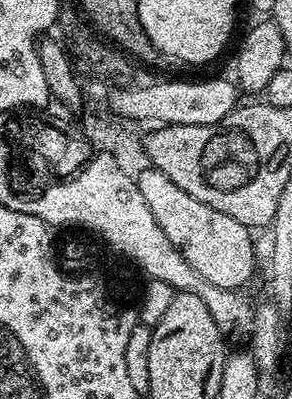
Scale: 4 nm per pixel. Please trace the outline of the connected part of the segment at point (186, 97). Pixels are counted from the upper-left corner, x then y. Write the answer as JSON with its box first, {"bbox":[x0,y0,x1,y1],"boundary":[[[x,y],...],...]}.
{"bbox":[104,79,239,125],"boundary":[[[174,79],[171,83],[159,81],[151,88],[143,90],[131,90],[114,85],[110,87],[110,92],[105,93],[104,100],[111,110],[124,118],[143,121],[155,119],[153,122],[158,125],[168,123],[172,125],[212,125],[216,121],[220,121],[229,111],[233,111],[235,107],[239,106],[239,88],[231,80],[230,83],[226,79],[194,79],[191,83],[186,79]]]}

